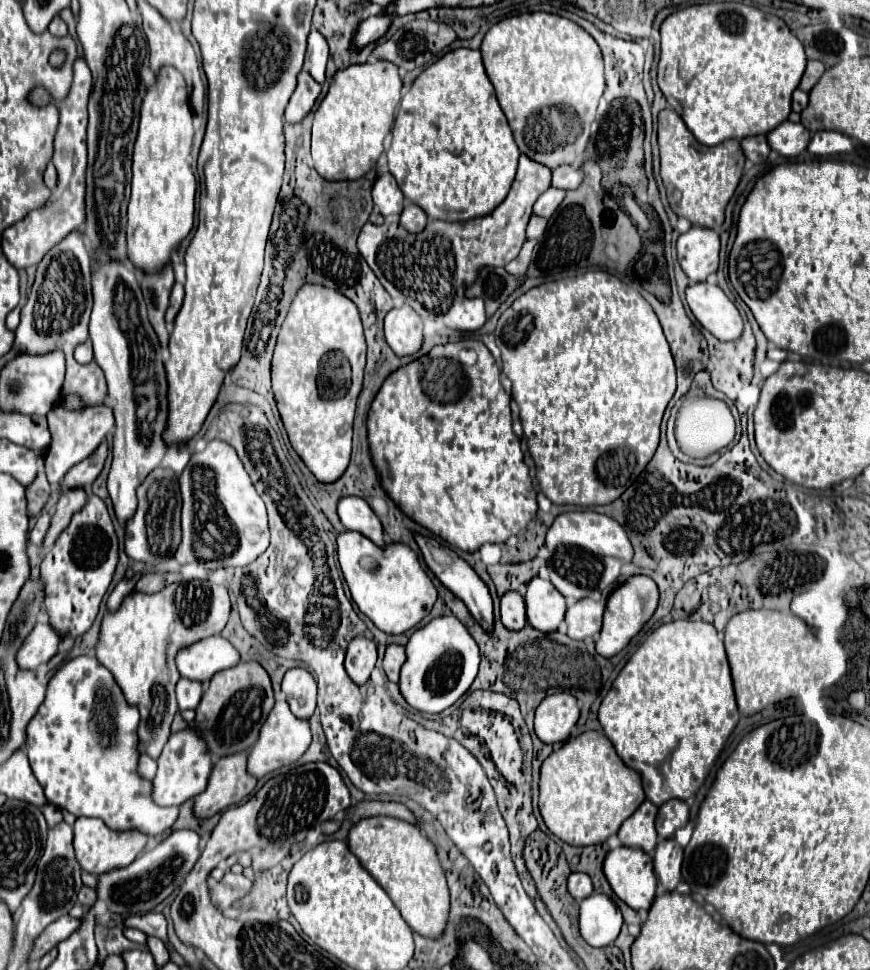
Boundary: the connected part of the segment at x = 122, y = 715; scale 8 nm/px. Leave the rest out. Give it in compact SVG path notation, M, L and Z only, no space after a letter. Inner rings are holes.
M93 654L65 662L49 680L47 694L27 726L27 756L51 804L79 816L101 818L113 830L139 828L145 834L161 834L177 820L177 808L161 808L151 800L151 782L137 776L137 724L139 710L123 698L111 672Z

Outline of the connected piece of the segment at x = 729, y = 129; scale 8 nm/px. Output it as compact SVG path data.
M709 2L687 6L669 14L661 24L661 60L657 84L671 108L683 118L693 136L715 146L729 138L767 134L787 120L791 112L791 94L805 72L805 52L785 22L741 2Z

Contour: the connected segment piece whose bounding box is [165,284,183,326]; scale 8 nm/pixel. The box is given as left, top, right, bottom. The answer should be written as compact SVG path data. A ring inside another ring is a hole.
M175 284L173 286L173 292L171 292L171 306L169 306L167 314L165 314L165 320L167 320L169 326L173 324L177 312L181 310L181 304L183 304L183 286L181 284Z

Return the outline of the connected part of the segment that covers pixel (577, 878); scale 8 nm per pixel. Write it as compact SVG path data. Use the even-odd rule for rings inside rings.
M583 872L571 874L571 876L569 876L569 892L571 892L571 896L573 896L577 902L585 900L587 896L593 894L591 878L589 878L587 874L583 874Z

